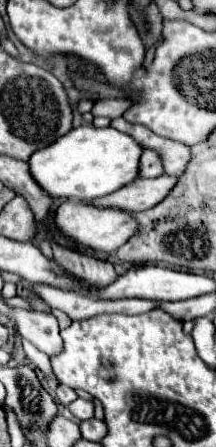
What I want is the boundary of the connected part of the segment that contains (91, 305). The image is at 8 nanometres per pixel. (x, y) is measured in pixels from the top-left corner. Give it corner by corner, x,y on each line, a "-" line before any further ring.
22,282
24,288
32,288
50,308
66,312
73,321
84,320
102,312
122,312
122,314
140,314
158,306
154,300
98,300
74,290
60,290
50,284
32,284

